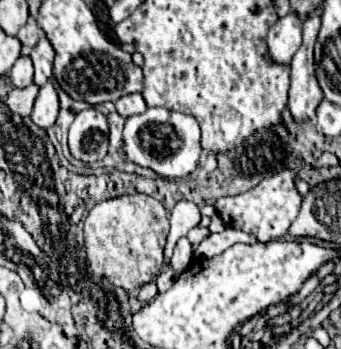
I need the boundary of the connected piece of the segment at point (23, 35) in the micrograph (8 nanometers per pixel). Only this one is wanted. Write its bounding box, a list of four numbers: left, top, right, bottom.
[18,18,40,48]

